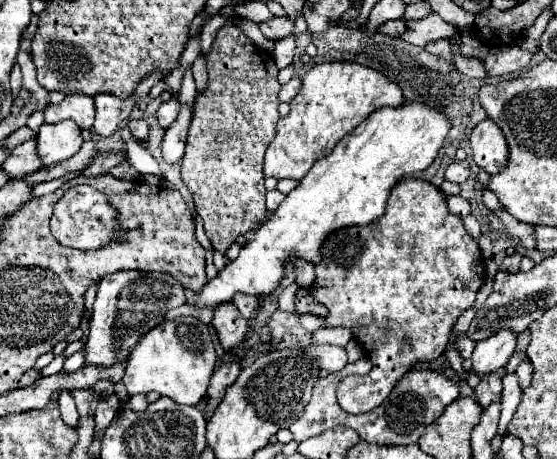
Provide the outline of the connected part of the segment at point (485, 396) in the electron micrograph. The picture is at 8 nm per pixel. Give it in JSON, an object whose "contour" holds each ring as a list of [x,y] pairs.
{"contour":[[[482,377],[478,387],[474,389],[478,395],[478,403],[486,409],[490,403],[494,403],[496,399],[500,399],[500,389],[502,389],[502,381],[494,381],[494,385],[490,385],[490,377]]]}

